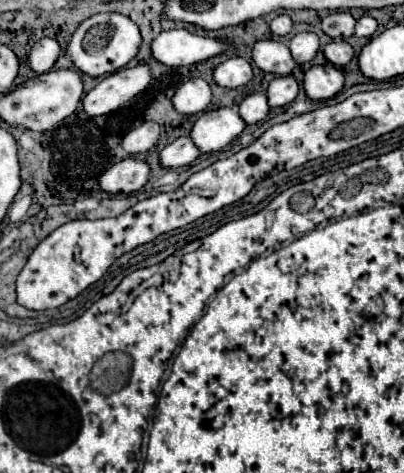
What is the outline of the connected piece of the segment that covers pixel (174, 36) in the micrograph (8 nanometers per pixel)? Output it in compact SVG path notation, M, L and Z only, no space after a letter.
M174 29L174 31L162 31L152 41L150 51L158 63L166 67L180 67L206 61L226 51L228 47L230 47L228 41L196 35L186 29Z

